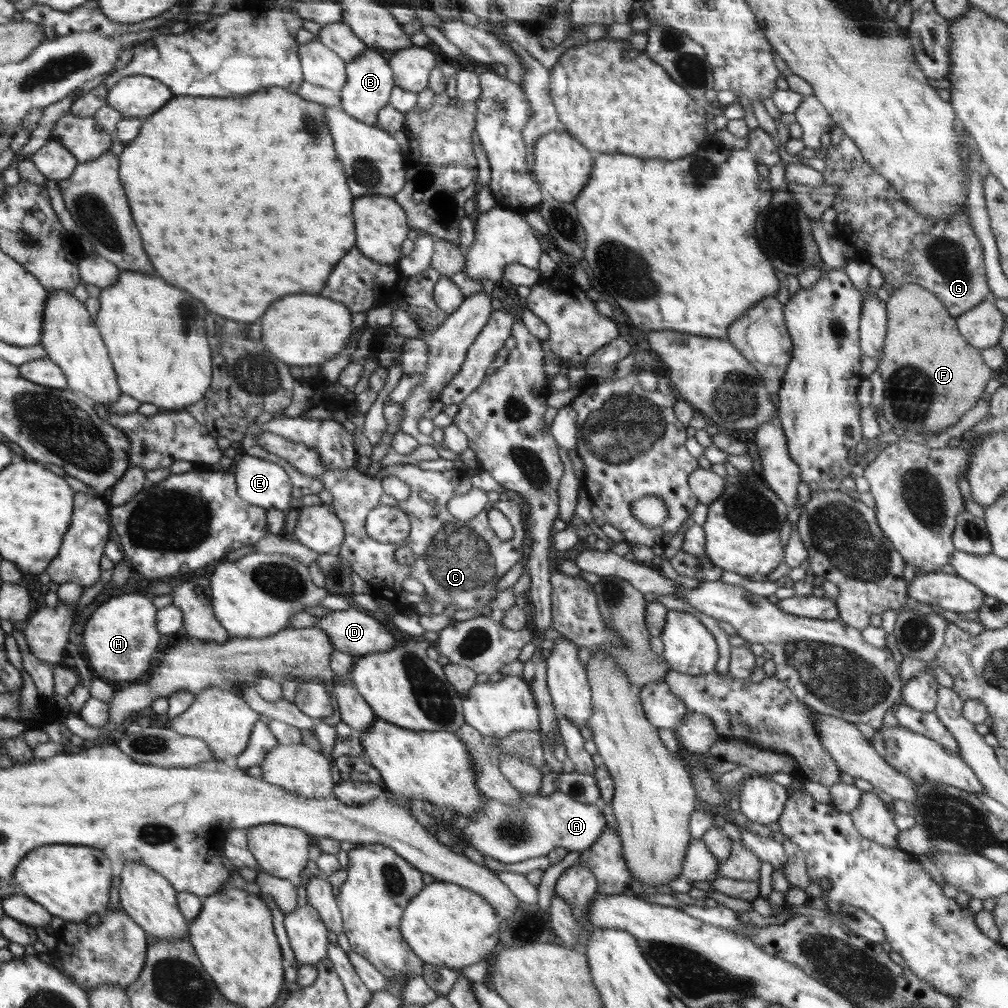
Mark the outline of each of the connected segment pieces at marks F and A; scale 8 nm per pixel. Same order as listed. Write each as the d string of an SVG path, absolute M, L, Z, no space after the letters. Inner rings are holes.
M916 284L904 285L894 290L885 303L887 306L887 333L883 355L877 365L884 383L884 402L882 413L893 426L894 433L906 430L919 432L940 433L949 426L956 424L960 417L976 406L984 393L987 382L992 379L992 369L984 363L980 349L968 344L959 333L957 322L937 296ZM906 392L908 398L914 398L916 408L906 408Z
M560 779L553 782L556 789L549 796L519 792L519 808L485 796L485 806L462 829L465 840L482 854L500 862L514 863L546 856L553 848L586 850L608 827L606 808L602 804L584 804L559 790Z

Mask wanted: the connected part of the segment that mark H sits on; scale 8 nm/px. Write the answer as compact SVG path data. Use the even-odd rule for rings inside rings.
M122 594L112 597L100 605L90 615L84 628L84 644L87 648L89 664L100 678L112 682L112 672L116 672L116 682L125 685L136 682L142 674L148 674L150 660L160 644L156 618L159 610L142 594Z

